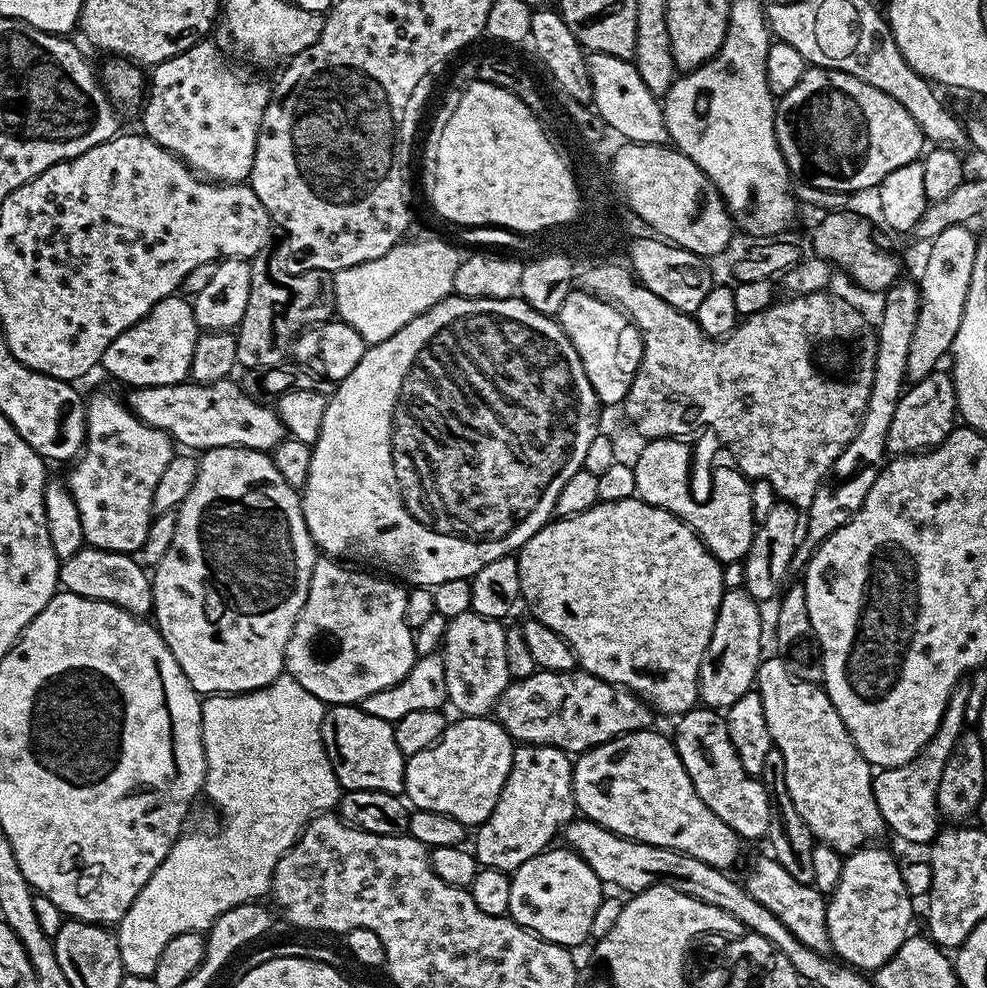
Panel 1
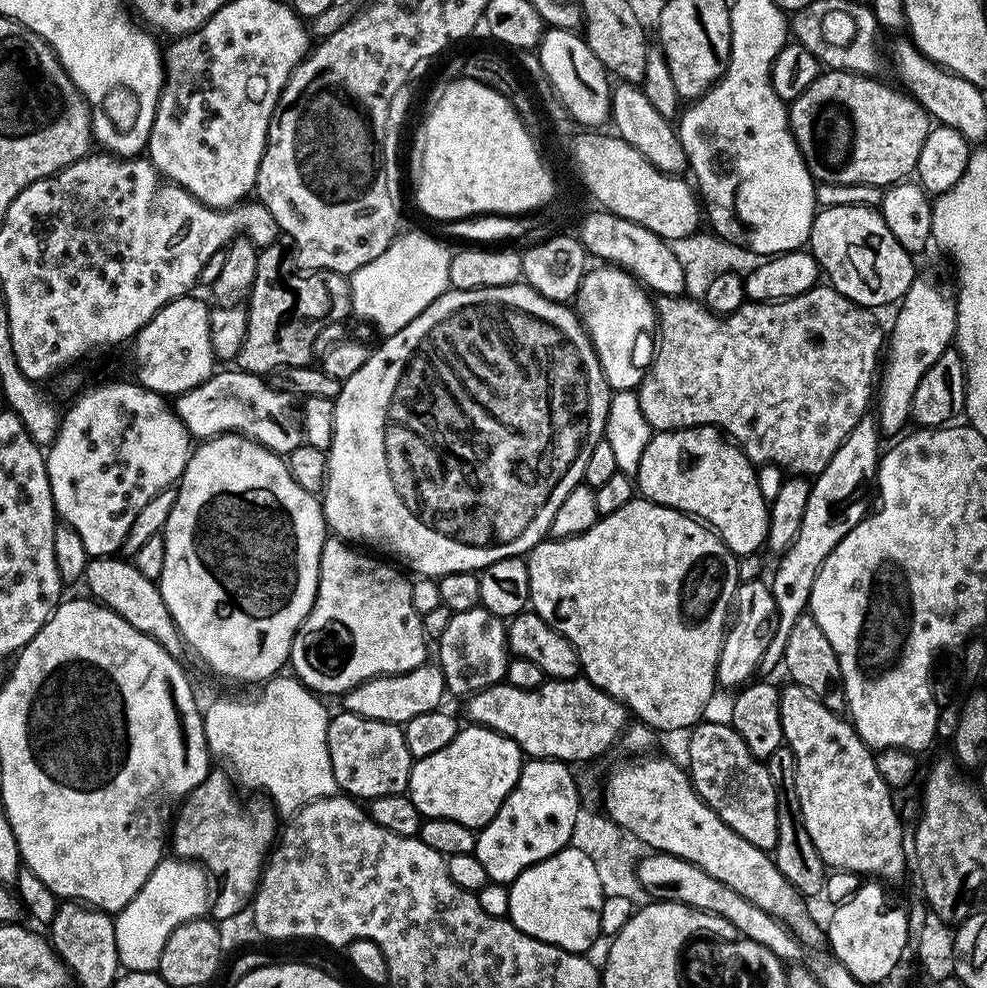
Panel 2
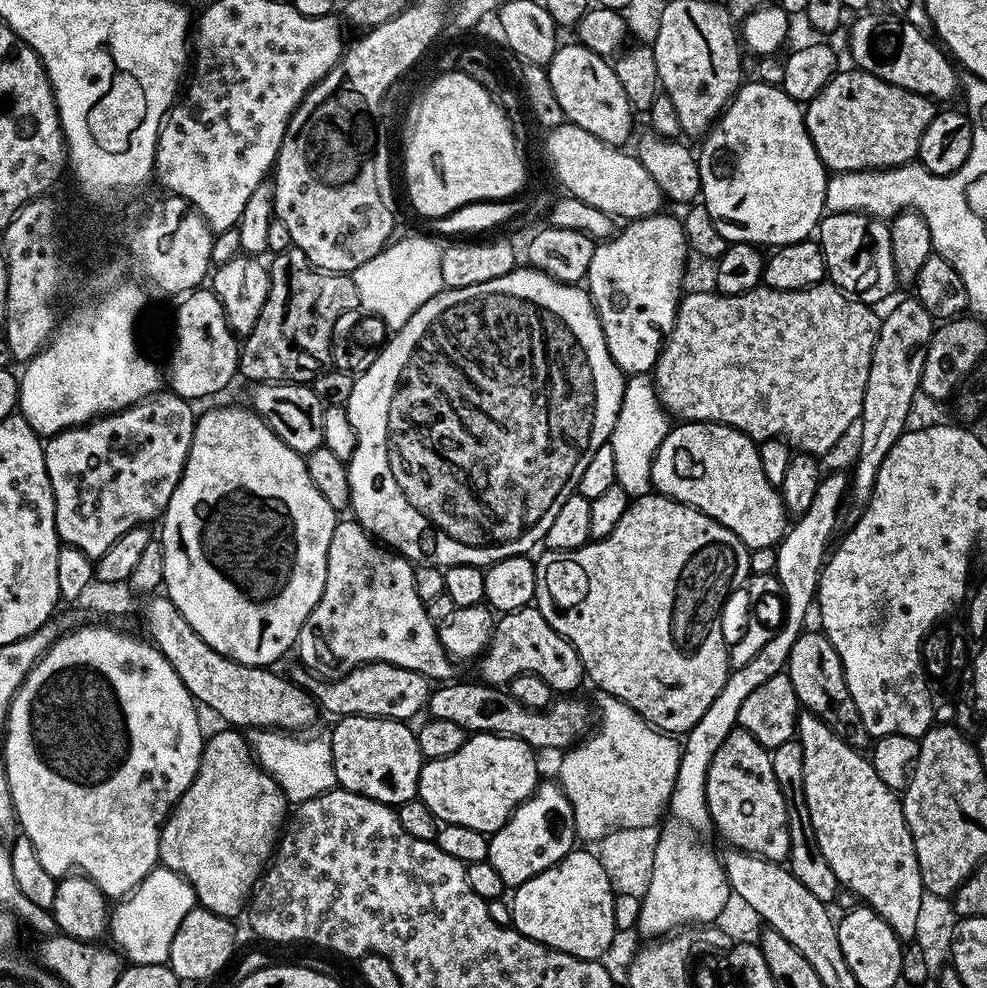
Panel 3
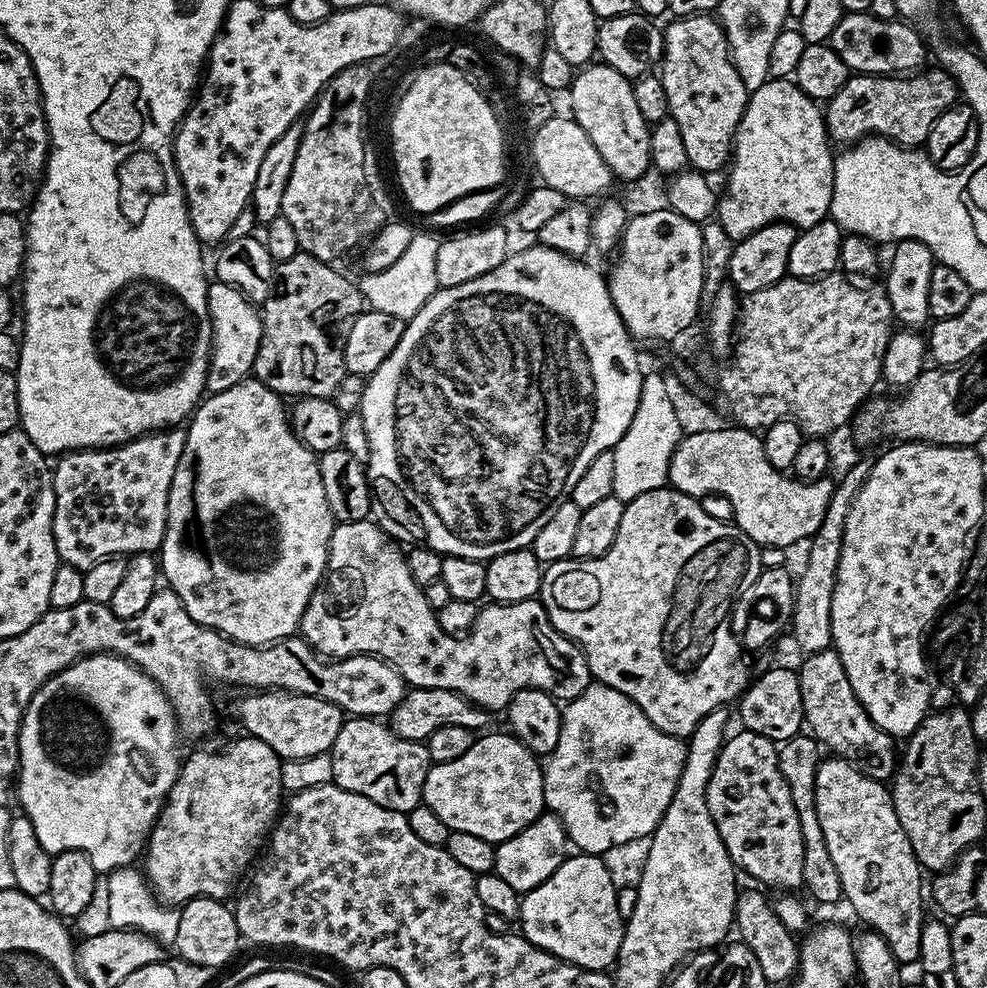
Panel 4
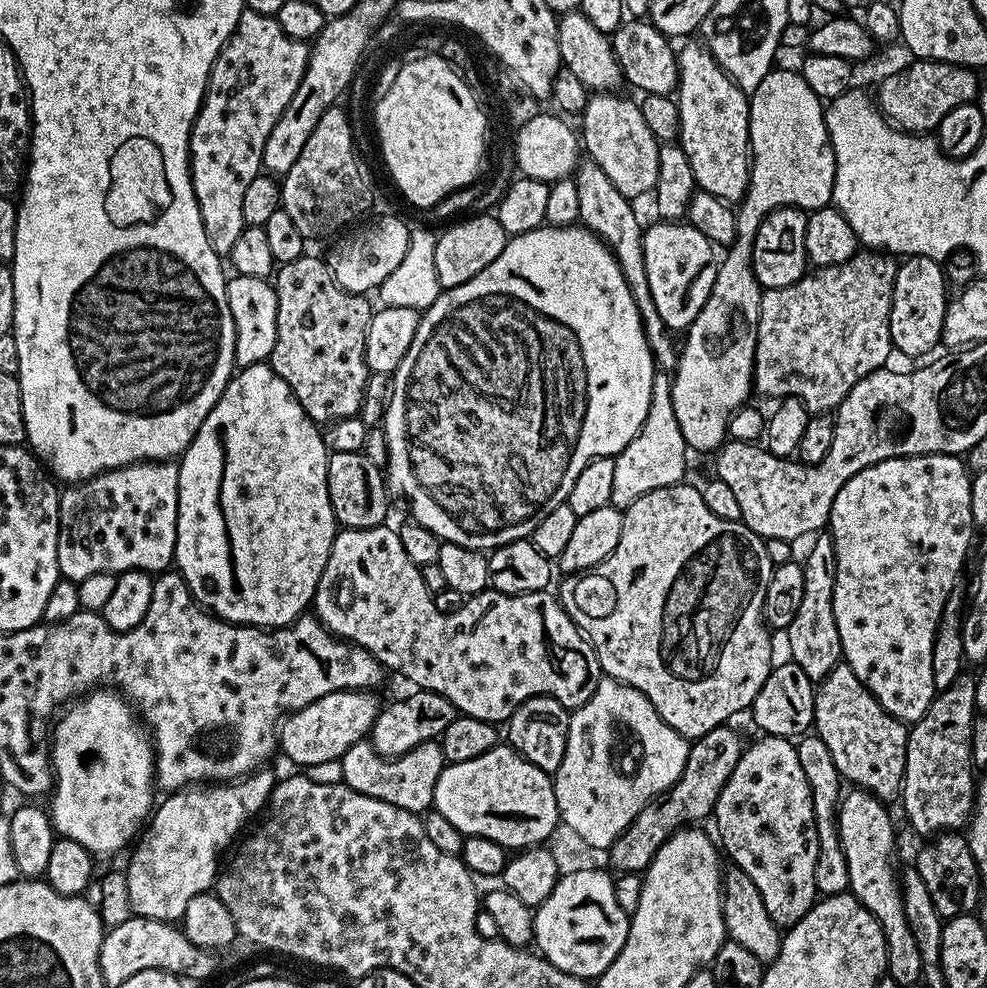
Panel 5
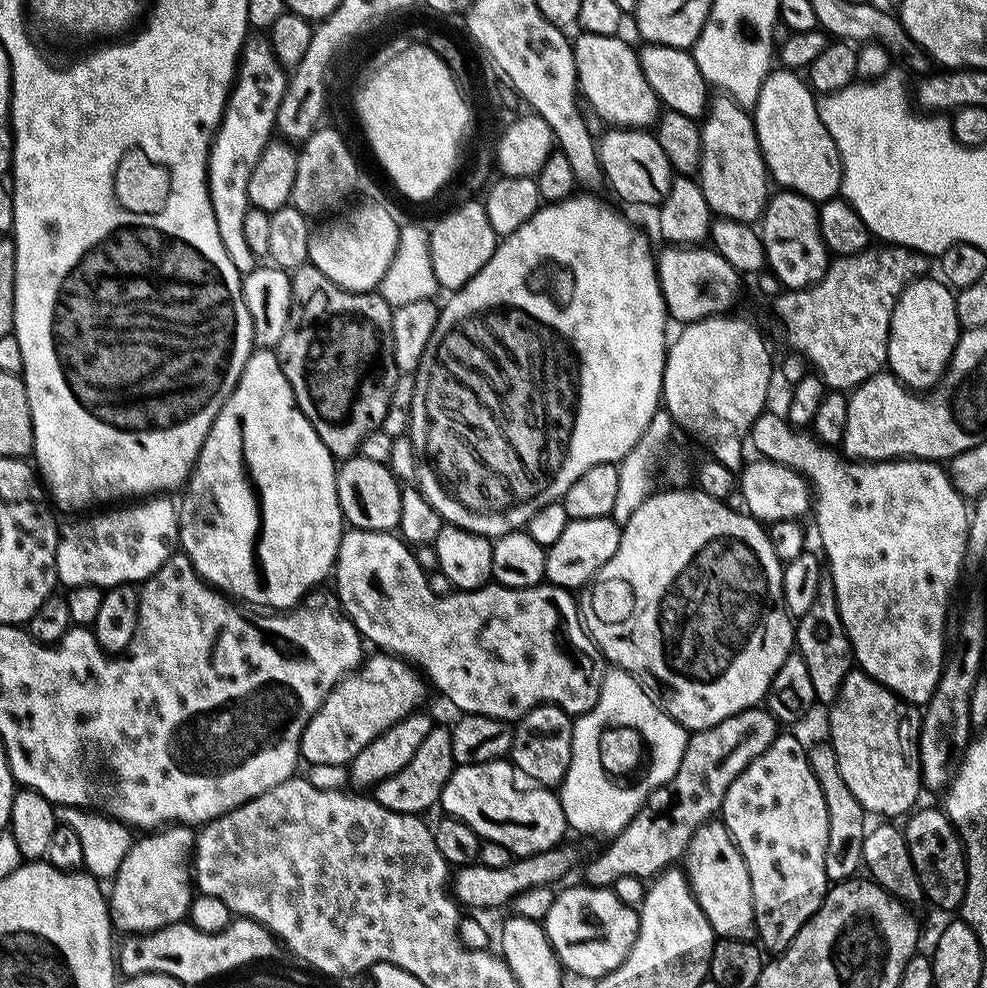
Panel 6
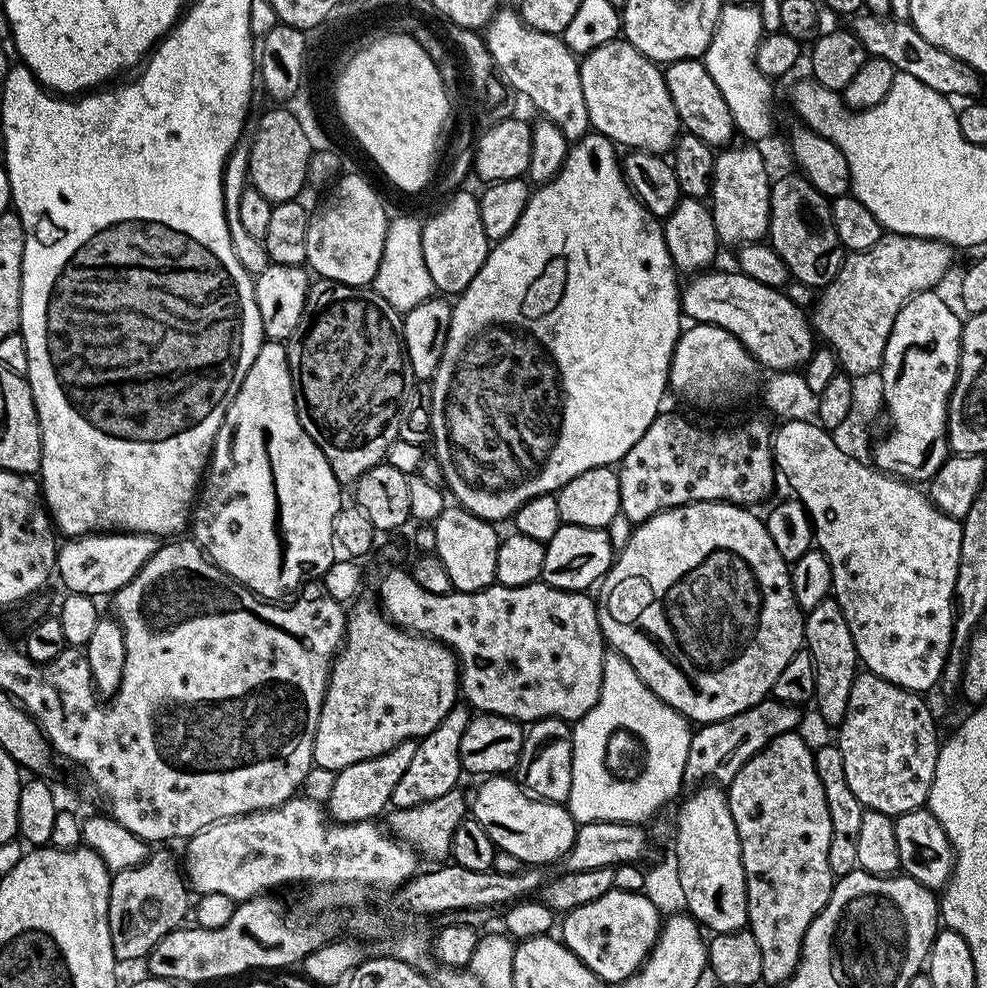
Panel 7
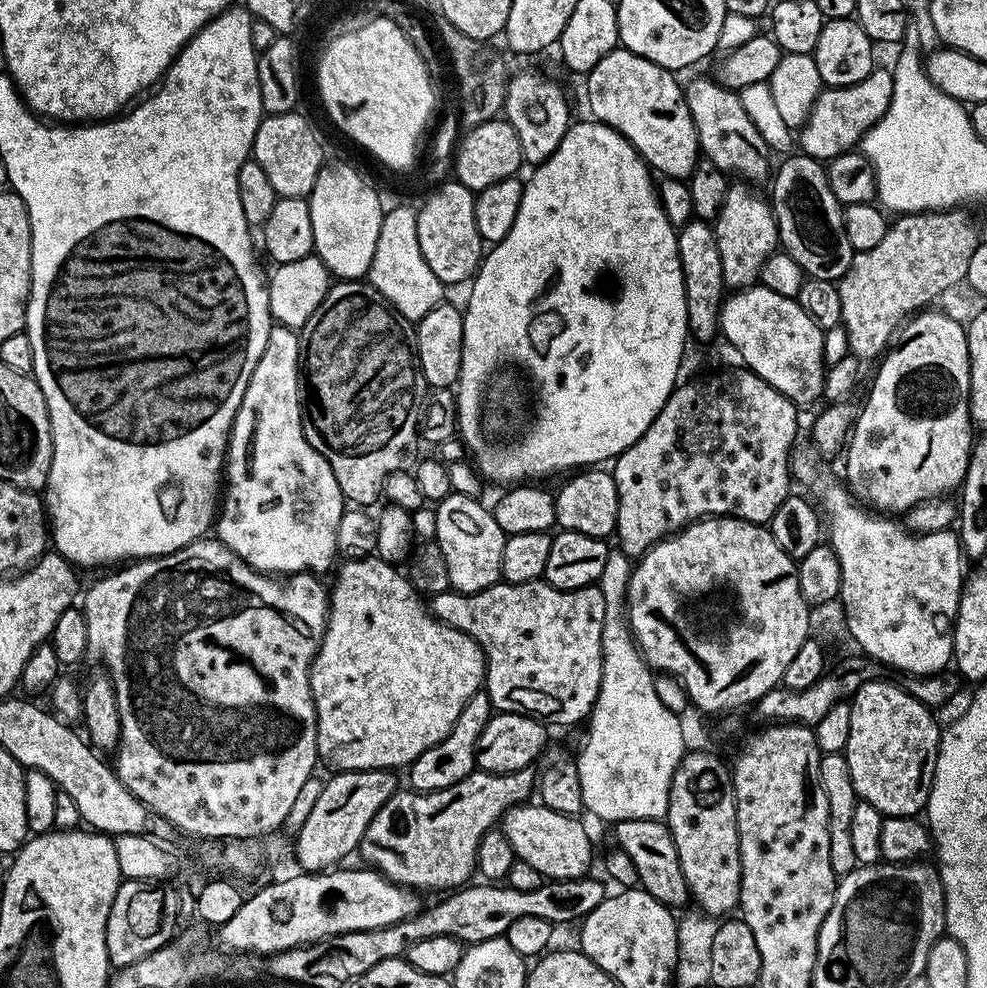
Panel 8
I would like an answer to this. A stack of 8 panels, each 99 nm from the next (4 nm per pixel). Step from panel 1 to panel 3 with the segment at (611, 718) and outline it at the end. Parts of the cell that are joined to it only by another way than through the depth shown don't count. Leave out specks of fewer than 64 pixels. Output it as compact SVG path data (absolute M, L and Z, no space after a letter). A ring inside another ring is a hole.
M448 682L431 693L426 712L431 719L458 722L465 733L493 732L495 736L513 736L526 742L533 750L560 748L567 750L589 731L588 708L576 698L556 698L543 710L533 710L500 686L483 682L456 684Z

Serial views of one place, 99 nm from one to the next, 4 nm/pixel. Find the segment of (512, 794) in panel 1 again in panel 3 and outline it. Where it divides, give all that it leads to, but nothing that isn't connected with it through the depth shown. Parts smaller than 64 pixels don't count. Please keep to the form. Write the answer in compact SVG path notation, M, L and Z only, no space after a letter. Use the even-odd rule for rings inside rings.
M540 782L532 795L512 812L512 817L488 836L487 860L494 870L498 870L504 885L515 890L522 882L542 874L542 870L554 867L562 857L573 851L575 844L572 843L577 843L577 840L574 810L559 783Z

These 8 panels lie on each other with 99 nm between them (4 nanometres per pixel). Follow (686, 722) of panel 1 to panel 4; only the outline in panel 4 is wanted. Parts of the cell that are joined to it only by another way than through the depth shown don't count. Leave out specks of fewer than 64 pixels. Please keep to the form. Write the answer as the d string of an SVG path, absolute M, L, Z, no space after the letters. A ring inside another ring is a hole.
M740 730L737 736L729 735L720 748L712 777L708 783L708 809L710 818L718 826L718 834L730 854L733 864L741 873L753 876L776 890L803 889L802 858L804 843L802 842L802 826L798 822L798 810L794 806L794 798L790 794L790 786L782 776L778 764L777 741L766 738L762 734L754 734Z

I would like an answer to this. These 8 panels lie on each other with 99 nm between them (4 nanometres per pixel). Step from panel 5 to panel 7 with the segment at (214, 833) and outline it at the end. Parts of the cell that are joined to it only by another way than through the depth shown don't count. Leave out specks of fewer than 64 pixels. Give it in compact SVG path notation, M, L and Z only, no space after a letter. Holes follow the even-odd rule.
M153 851L143 864L115 873L110 886L108 925L110 926L110 942L117 961L143 961L148 952L154 950L154 946L158 946L158 942L162 942L162 938L167 932L172 931L173 928L181 927L185 923L184 915L187 912L189 915L190 912L188 896L190 897L190 888L182 875L181 865L178 863L177 857L175 860L168 852Z

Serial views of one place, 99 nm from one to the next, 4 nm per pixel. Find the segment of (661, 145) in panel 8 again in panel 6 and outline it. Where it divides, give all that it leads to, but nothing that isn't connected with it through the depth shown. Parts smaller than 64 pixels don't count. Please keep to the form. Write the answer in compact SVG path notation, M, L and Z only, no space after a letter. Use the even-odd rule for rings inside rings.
M581 31L580 37L575 37L572 53L576 63L576 83L581 97L605 120L608 126L618 128L647 129L655 125L662 105L657 100L654 90L650 90L650 82L646 82L646 74L642 74L642 66L637 49L631 48L626 41L620 40L619 35L607 36L606 34L590 34Z

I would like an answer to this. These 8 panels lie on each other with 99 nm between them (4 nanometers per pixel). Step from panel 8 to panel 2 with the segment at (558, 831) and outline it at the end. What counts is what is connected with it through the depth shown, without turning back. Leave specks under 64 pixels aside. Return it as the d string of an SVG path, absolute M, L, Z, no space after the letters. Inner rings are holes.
M464 726L450 746L413 763L406 795L418 806L421 817L450 818L462 822L462 826L479 830L498 814L502 802L510 790L514 790L521 763L520 748L508 736L489 728Z

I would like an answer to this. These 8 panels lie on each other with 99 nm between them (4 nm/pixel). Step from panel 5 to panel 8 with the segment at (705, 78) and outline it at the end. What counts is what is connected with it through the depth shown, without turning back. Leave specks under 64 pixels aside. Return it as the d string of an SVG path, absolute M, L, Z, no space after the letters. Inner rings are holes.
M732 182L720 210L714 216L714 231L718 238L718 255L722 258L722 278L729 289L739 290L753 287L759 281L760 271L780 244L780 231L771 203L756 192L751 192L744 182Z

